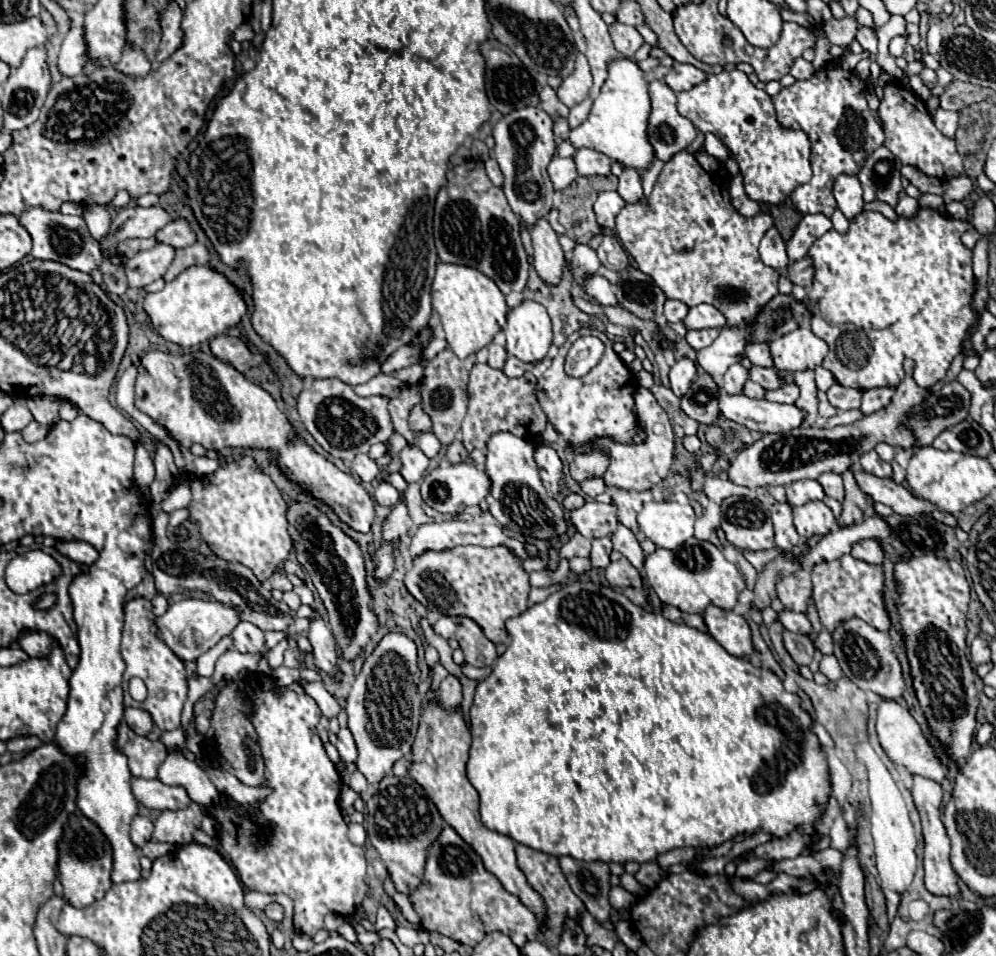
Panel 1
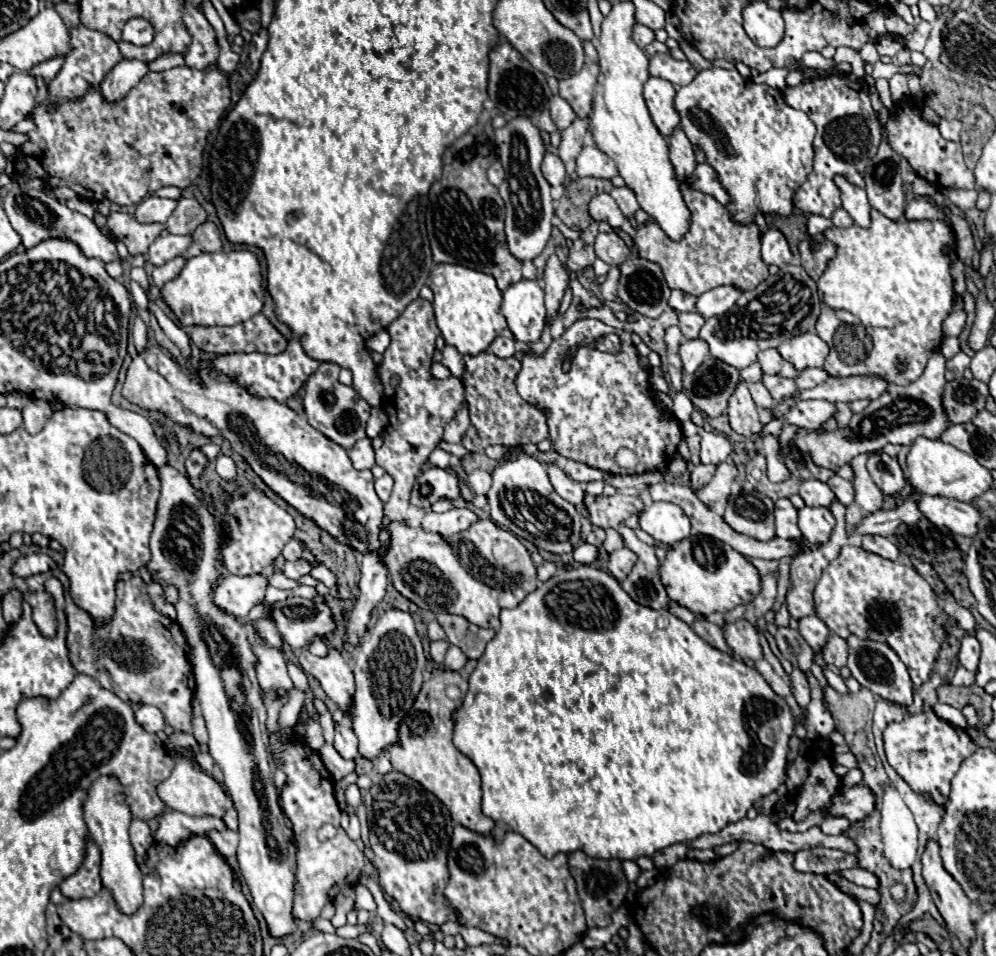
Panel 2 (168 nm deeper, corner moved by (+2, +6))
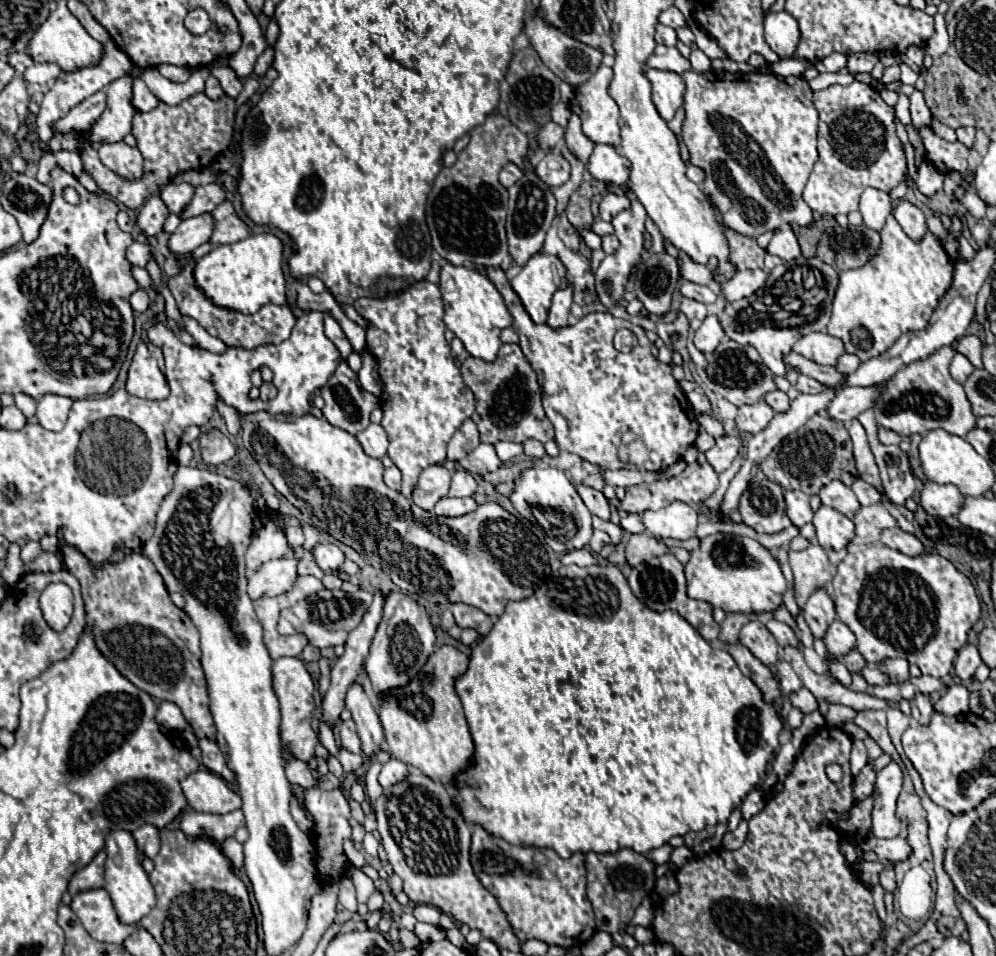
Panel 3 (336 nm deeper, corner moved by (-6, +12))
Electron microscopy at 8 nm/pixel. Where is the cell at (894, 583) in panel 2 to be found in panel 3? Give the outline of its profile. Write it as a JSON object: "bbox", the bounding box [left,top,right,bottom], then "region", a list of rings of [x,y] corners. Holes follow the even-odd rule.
{"bbox":[832,545,980,679],"region":[[[864,545],[864,549],[846,555],[838,565],[832,585],[836,591],[838,619],[852,629],[858,639],[858,651],[872,665],[900,657],[918,665],[924,675],[942,679],[952,669],[958,649],[966,645],[968,631],[980,619],[980,599],[972,581],[942,555],[908,557],[886,545]]]}

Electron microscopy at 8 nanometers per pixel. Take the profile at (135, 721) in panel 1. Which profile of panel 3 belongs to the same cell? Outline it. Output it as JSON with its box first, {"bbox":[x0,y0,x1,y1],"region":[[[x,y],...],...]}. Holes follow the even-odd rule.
{"bbox":[156,701,188,729],"region":[[[162,701],[160,703],[158,713],[156,713],[156,721],[160,725],[164,725],[166,729],[182,729],[182,727],[188,725],[184,715],[182,715],[182,711],[180,711],[180,707],[170,703],[170,701]]]}

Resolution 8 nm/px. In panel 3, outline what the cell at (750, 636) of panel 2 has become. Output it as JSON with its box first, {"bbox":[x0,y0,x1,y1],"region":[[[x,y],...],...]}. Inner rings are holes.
{"bbox":[740,621,780,665],"region":[[[750,621],[748,625],[744,625],[744,629],[740,631],[740,643],[744,647],[748,647],[750,653],[756,659],[760,659],[764,665],[778,663],[778,649],[780,647],[776,645],[776,639],[772,637],[772,633],[768,633],[764,623]]]}

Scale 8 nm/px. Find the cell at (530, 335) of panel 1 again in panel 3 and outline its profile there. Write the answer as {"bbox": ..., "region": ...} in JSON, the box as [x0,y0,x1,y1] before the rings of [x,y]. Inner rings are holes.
{"bbox":[510,253,568,323],"region":[[[536,253],[510,281],[534,323],[546,323],[552,295],[568,285],[566,267],[556,255]]]}

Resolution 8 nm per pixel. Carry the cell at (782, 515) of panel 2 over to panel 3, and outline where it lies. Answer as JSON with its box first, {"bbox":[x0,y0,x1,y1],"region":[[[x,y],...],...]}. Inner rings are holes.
{"bbox":[784,491,812,527],"region":[[[784,491],[786,497],[786,513],[790,521],[796,527],[802,527],[812,521],[812,509],[810,509],[810,497],[800,491]]]}

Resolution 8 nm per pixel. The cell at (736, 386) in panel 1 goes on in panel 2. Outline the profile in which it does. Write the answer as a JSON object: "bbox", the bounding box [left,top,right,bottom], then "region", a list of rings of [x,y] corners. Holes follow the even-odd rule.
{"bbox":[728,381,762,437],"region":[[[740,381],[738,387],[734,389],[734,393],[728,401],[728,415],[730,415],[732,429],[744,437],[750,437],[752,433],[762,431],[762,425],[758,421],[758,411],[748,393],[746,381]]]}

